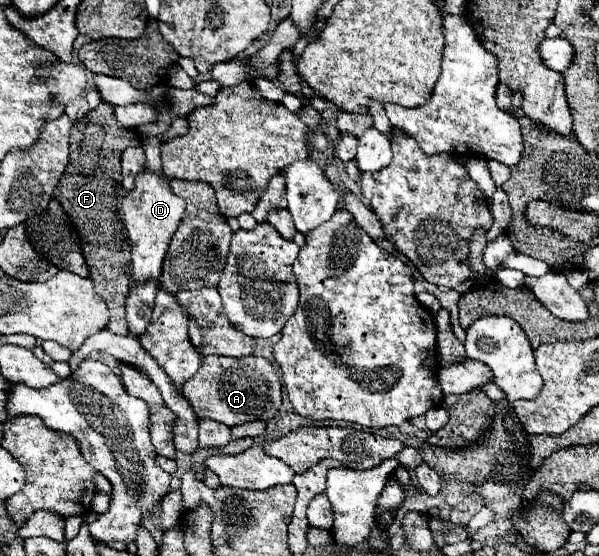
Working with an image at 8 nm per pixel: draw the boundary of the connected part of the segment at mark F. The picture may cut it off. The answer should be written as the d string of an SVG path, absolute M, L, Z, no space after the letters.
M101 103L97 109L85 113L79 121L75 121L69 137L71 157L61 181L53 193L53 197L63 205L65 213L75 223L85 261L91 271L91 279L95 283L97 293L105 299L111 321L107 325L109 331L117 335L127 335L127 319L125 319L125 299L129 295L129 237L125 233L125 225L121 221L121 199L125 197L125 189L121 185L121 153L127 147L141 145L135 131L125 129L113 115L113 105Z

